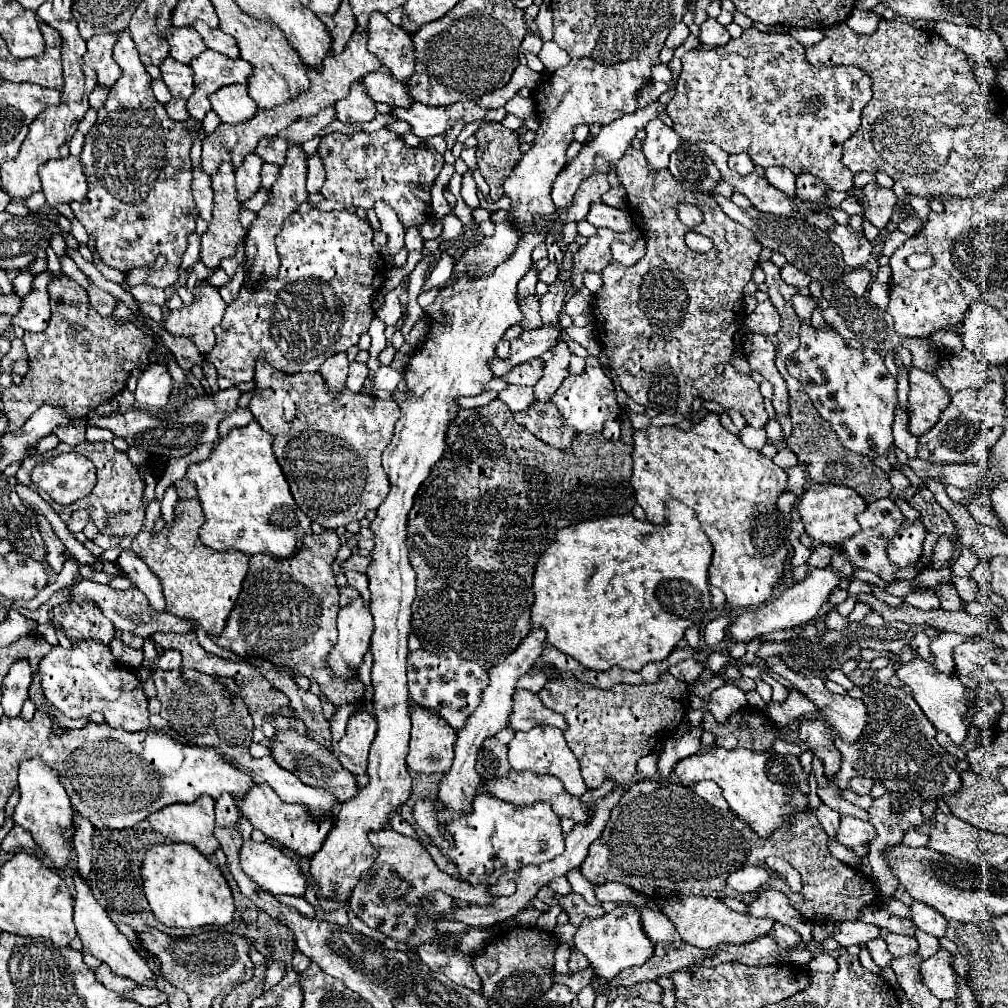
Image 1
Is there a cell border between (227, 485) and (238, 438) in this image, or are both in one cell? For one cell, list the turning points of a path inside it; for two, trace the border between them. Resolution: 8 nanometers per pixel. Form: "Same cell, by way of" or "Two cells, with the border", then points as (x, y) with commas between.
Same cell, by way of (234, 447)

